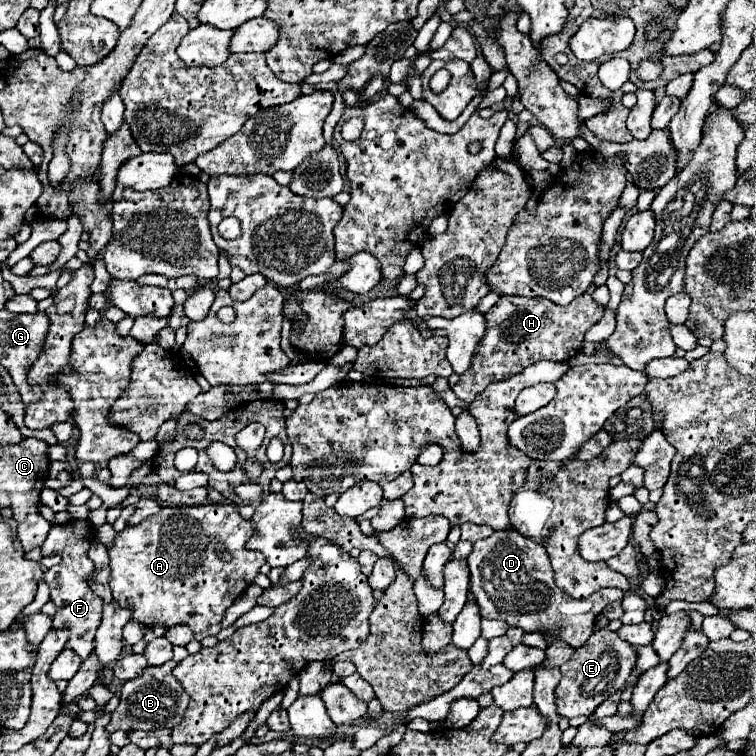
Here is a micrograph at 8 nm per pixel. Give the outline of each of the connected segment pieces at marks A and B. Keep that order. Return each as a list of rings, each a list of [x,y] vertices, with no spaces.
[[[210,503],[210,505],[196,505],[196,507],[162,507],[158,511],[158,515],[152,515],[148,519],[144,519],[142,523],[134,525],[134,527],[126,527],[124,531],[120,531],[116,535],[116,541],[114,541],[114,547],[110,549],[110,569],[112,569],[112,575],[110,575],[110,589],[112,589],[112,595],[114,595],[114,601],[120,605],[120,607],[128,607],[132,609],[132,619],[138,621],[138,623],[144,623],[146,627],[164,627],[164,629],[170,629],[174,625],[188,625],[192,631],[194,631],[194,639],[196,641],[202,641],[204,637],[208,635],[216,635],[222,627],[220,627],[220,621],[224,617],[224,611],[236,601],[242,597],[242,593],[246,591],[248,585],[252,585],[254,577],[258,575],[260,567],[264,565],[264,555],[260,551],[246,551],[246,539],[254,535],[254,525],[250,519],[242,519],[240,513],[238,513],[238,507],[236,505],[218,505],[218,503]]]
[[[168,661],[158,667],[146,667],[144,675],[130,679],[120,689],[120,705],[112,713],[112,721],[108,725],[108,731],[114,733],[118,729],[122,731],[156,731],[156,729],[172,729],[178,725],[186,713],[188,707],[188,693],[178,683],[178,679],[172,675],[172,669],[176,667],[176,661]]]

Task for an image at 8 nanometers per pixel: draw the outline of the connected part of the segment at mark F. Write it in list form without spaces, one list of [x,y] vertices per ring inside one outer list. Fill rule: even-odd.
[[[72,521],[66,525],[54,525],[42,545],[42,553],[60,553],[62,563],[48,569],[44,573],[46,583],[52,589],[52,603],[58,607],[54,615],[54,627],[68,627],[70,629],[70,641],[68,647],[80,655],[80,659],[86,659],[94,651],[94,633],[100,625],[102,615],[102,599],[84,583],[84,575],[94,571],[92,561],[88,559],[88,545],[92,539],[92,525],[88,521]]]

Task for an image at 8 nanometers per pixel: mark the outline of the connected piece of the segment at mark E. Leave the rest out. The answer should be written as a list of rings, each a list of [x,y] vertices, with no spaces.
[[[610,629],[594,631],[594,635],[590,635],[586,645],[576,649],[574,655],[560,667],[562,679],[556,687],[558,715],[566,719],[572,719],[578,715],[590,717],[602,701],[606,701],[612,693],[620,691],[626,685],[636,665],[636,659],[638,659],[636,649],[630,643],[624,643],[614,631]]]

